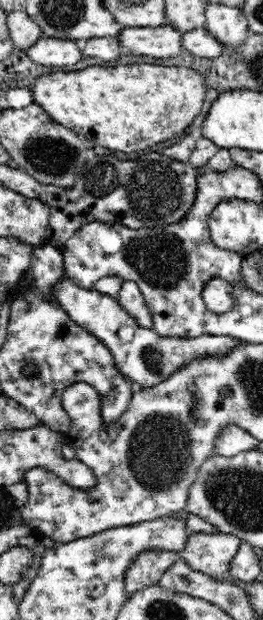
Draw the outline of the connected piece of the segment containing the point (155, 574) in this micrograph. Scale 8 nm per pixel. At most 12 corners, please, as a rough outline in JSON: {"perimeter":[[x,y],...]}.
{"perimeter":[[173,551],[141,552],[125,573],[131,595],[160,584],[180,559]]}

